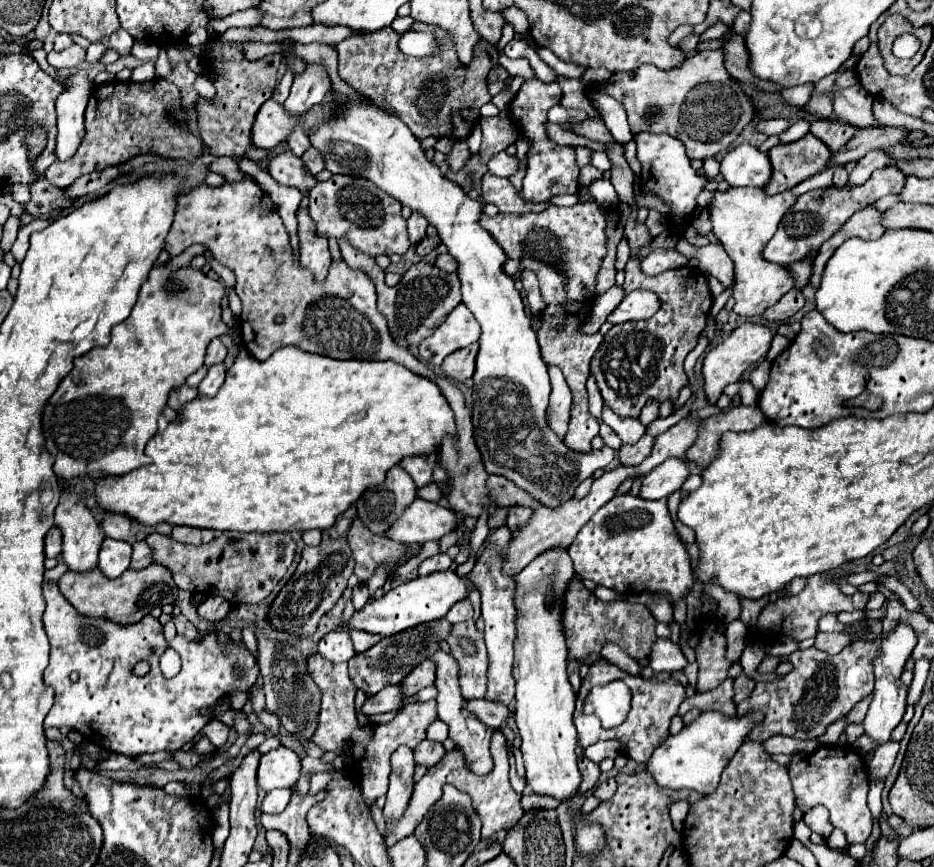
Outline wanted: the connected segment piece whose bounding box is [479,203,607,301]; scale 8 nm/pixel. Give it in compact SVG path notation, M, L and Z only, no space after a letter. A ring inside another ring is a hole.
M577 203L573 207L547 207L543 213L531 215L495 215L479 217L483 229L495 237L497 245L505 251L509 259L535 257L551 265L561 267L569 275L567 295L569 299L579 299L591 295L591 285L595 285L595 273L599 271L601 259L605 257L605 217L603 207L597 203Z

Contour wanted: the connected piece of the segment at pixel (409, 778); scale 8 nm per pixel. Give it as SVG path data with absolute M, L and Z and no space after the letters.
M399 747L391 755L391 775L389 775L389 791L387 791L387 803L383 807L383 815L387 821L393 821L407 809L407 801L411 799L413 789L413 751L409 747Z

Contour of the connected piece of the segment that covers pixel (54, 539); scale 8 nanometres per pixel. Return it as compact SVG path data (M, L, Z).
M53 527L45 537L45 555L47 557L59 557L61 553L61 533L57 527Z

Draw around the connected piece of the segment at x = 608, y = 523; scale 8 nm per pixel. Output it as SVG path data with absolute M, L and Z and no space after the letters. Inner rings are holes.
M617 495L605 503L583 529L577 533L575 541L569 545L571 559L575 563L575 573L581 579L591 579L597 585L609 587L617 593L625 593L627 587L635 591L667 591L673 599L683 599L693 589L691 559L675 535L673 521L667 509L667 499L647 501L633 495Z

